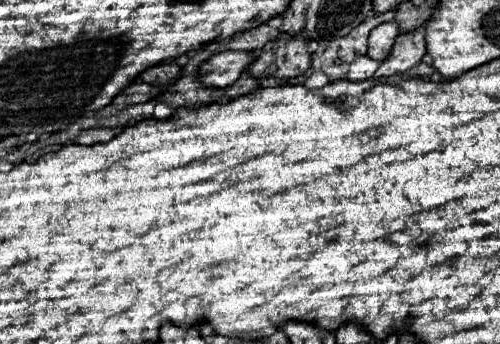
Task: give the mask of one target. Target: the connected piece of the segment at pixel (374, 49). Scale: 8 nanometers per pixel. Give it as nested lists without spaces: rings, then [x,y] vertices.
[[[385,22],[385,24],[379,24],[377,28],[373,28],[369,34],[367,56],[381,62],[383,56],[387,56],[387,52],[391,50],[391,44],[395,42],[397,34],[399,34],[399,26],[395,22]]]

